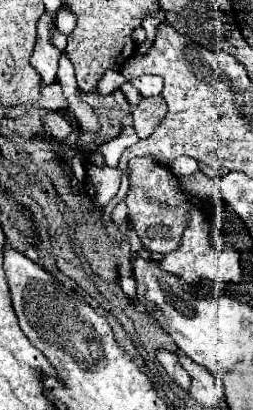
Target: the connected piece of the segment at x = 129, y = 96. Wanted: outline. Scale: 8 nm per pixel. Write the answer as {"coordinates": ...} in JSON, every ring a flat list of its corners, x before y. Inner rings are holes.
{"coordinates":[[124,83,124,85,120,87,120,91,122,91,124,99,128,101,128,105,130,105,132,109,140,103,140,93,138,93,138,89,134,89,130,83]]}

